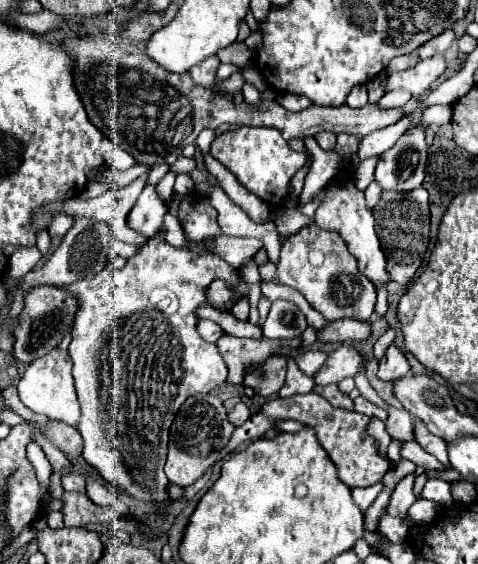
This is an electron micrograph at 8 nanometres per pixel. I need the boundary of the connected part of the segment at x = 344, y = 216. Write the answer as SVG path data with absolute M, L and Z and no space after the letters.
M347 179L347 183L343 187L337 187L335 183L327 183L321 191L325 193L325 199L323 199L323 203L319 205L319 209L315 213L315 223L321 229L337 231L345 239L351 255L357 259L357 269L375 287L387 285L391 281L389 273L387 273L387 259L385 259L385 255L379 247L379 239L377 239L375 227L373 227L373 215L371 215L371 209L367 207L367 203L365 203L365 195L357 193L357 189L353 189L351 179Z

